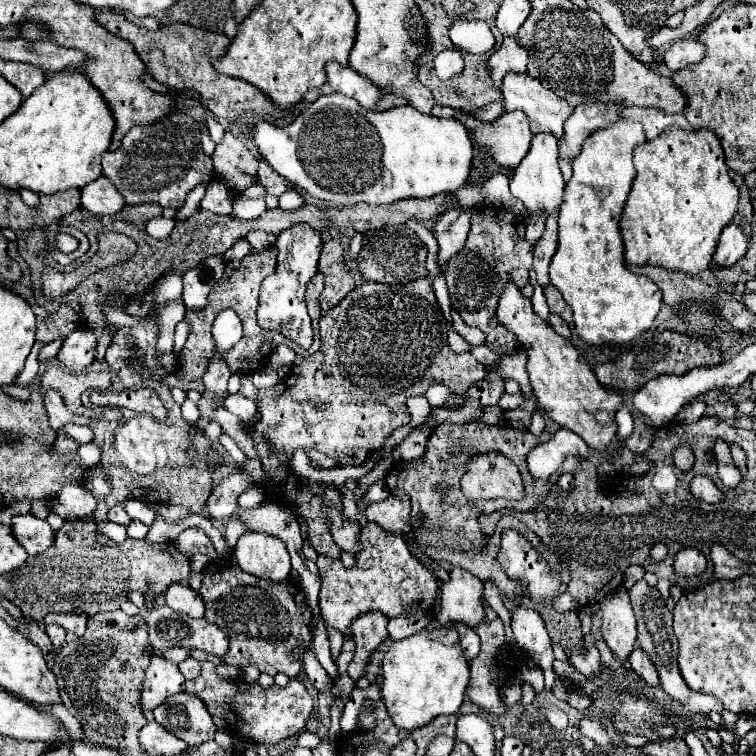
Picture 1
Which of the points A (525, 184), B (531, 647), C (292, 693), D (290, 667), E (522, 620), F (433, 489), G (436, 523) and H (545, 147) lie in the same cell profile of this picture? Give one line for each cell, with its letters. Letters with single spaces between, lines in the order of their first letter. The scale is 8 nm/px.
A H
B E
C
D
F G

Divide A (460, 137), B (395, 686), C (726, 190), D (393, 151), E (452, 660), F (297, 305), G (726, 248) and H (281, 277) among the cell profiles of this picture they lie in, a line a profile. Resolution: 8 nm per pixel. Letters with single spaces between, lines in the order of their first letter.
A D
B E
C
F H
G

